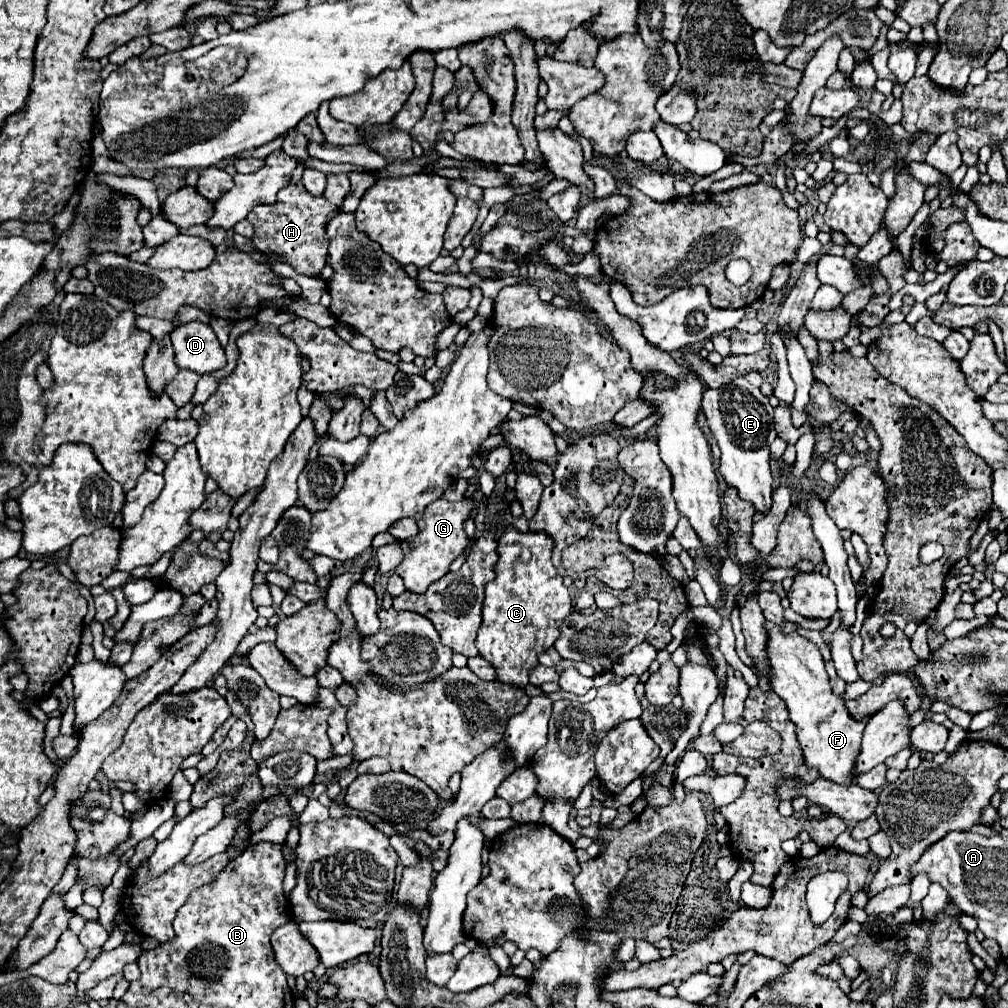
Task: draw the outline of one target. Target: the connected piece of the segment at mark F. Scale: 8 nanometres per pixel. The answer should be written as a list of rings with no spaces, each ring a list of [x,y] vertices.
[[[766,623],[768,629],[768,659],[772,665],[770,687],[772,691],[784,699],[790,719],[796,723],[798,741],[804,751],[804,763],[810,769],[816,769],[820,777],[830,779],[838,785],[854,783],[854,767],[860,755],[860,739],[862,731],[868,723],[866,719],[856,719],[846,711],[846,705],[840,697],[830,691],[830,679],[824,669],[824,659],[818,647],[798,635],[784,635],[778,625]]]

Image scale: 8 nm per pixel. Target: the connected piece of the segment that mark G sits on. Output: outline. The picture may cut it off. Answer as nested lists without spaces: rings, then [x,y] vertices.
[[[442,497],[436,503],[430,503],[426,507],[426,511],[422,513],[422,517],[418,521],[420,533],[408,541],[402,541],[404,559],[396,567],[396,573],[404,579],[404,585],[408,591],[424,593],[430,587],[430,583],[438,581],[440,577],[444,577],[450,571],[450,563],[456,557],[460,557],[470,543],[470,537],[464,531],[464,521],[472,515],[472,511],[476,507],[478,507],[476,499],[470,499],[470,497],[464,497],[456,503]]]

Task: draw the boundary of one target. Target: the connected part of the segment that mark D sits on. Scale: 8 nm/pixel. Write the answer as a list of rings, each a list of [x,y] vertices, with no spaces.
[[[190,321],[178,325],[178,329],[170,335],[170,341],[174,347],[174,361],[178,369],[206,375],[226,365],[224,349],[220,347],[212,327],[206,323]]]

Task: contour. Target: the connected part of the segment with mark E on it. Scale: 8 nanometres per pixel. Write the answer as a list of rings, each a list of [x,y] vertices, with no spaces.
[[[736,379],[718,389],[706,389],[702,411],[706,425],[714,435],[722,459],[720,473],[730,487],[736,487],[742,499],[750,499],[756,511],[764,511],[772,503],[772,473],[770,473],[770,443],[776,439],[774,407],[768,397],[746,379]]]

